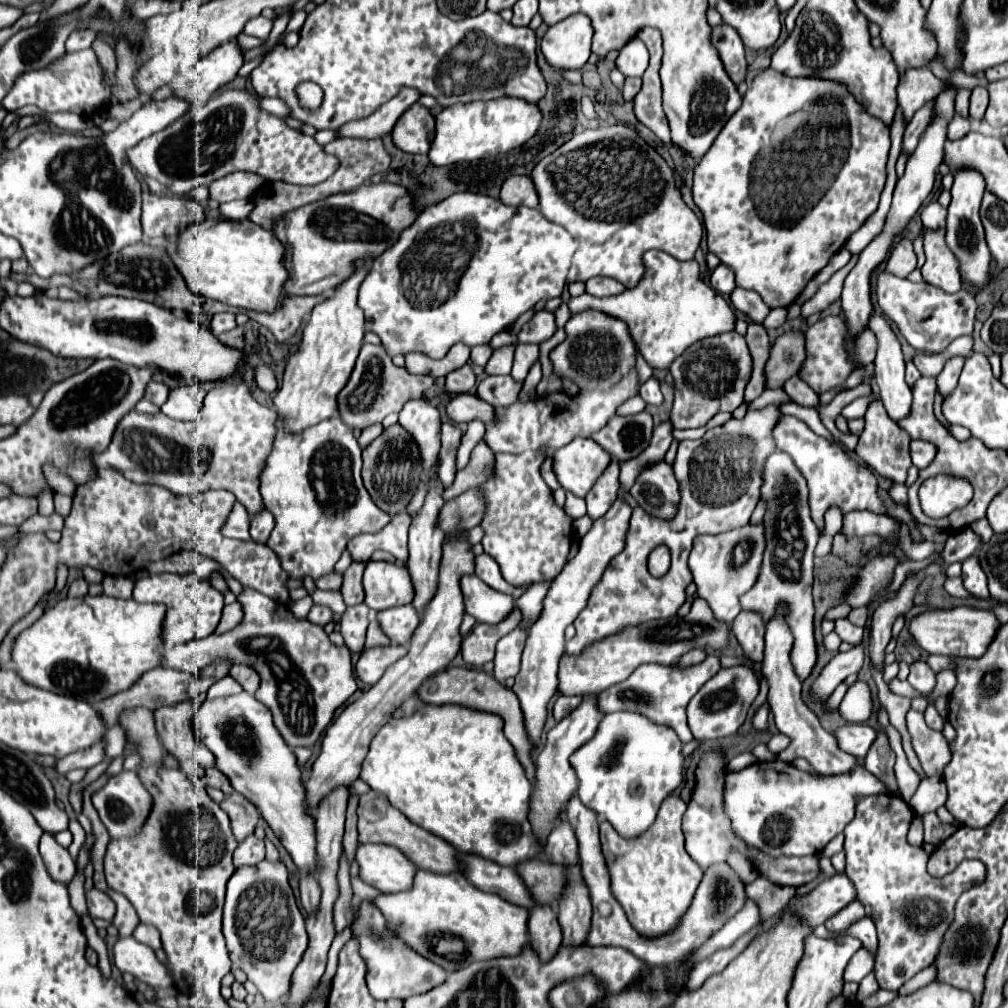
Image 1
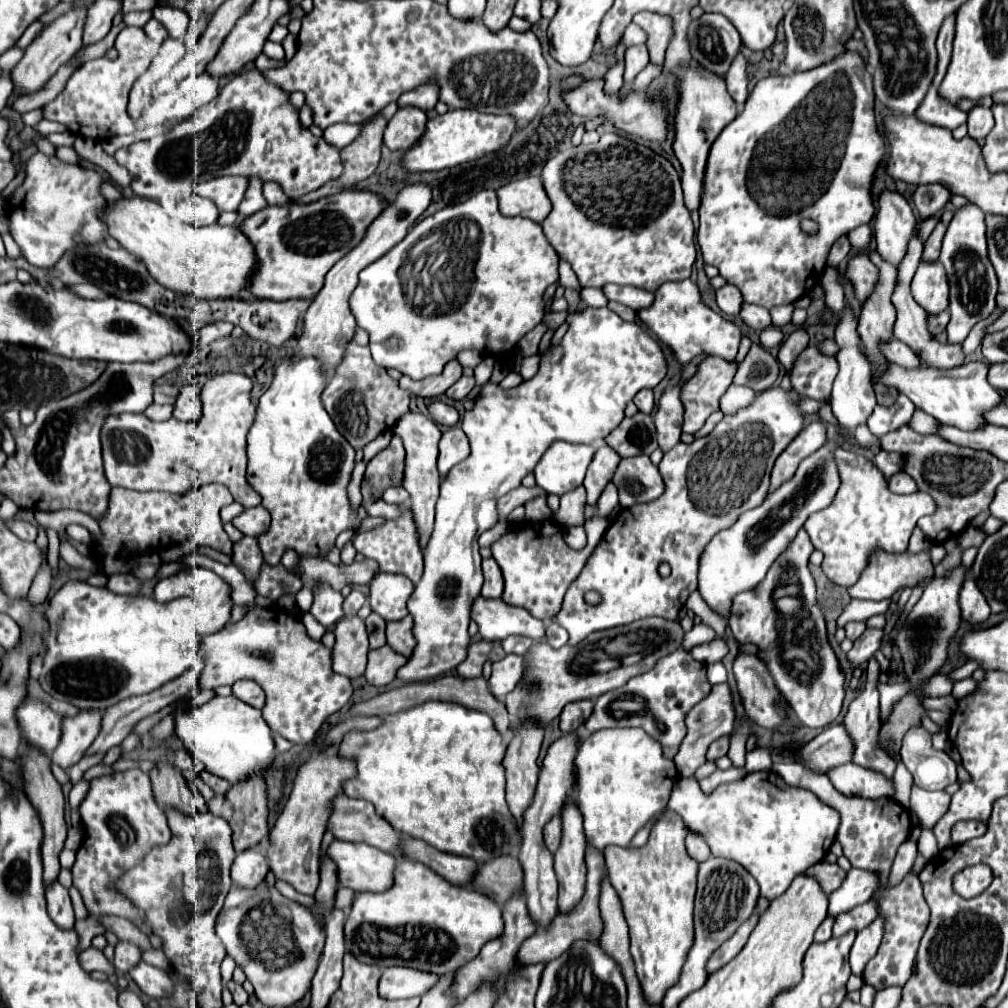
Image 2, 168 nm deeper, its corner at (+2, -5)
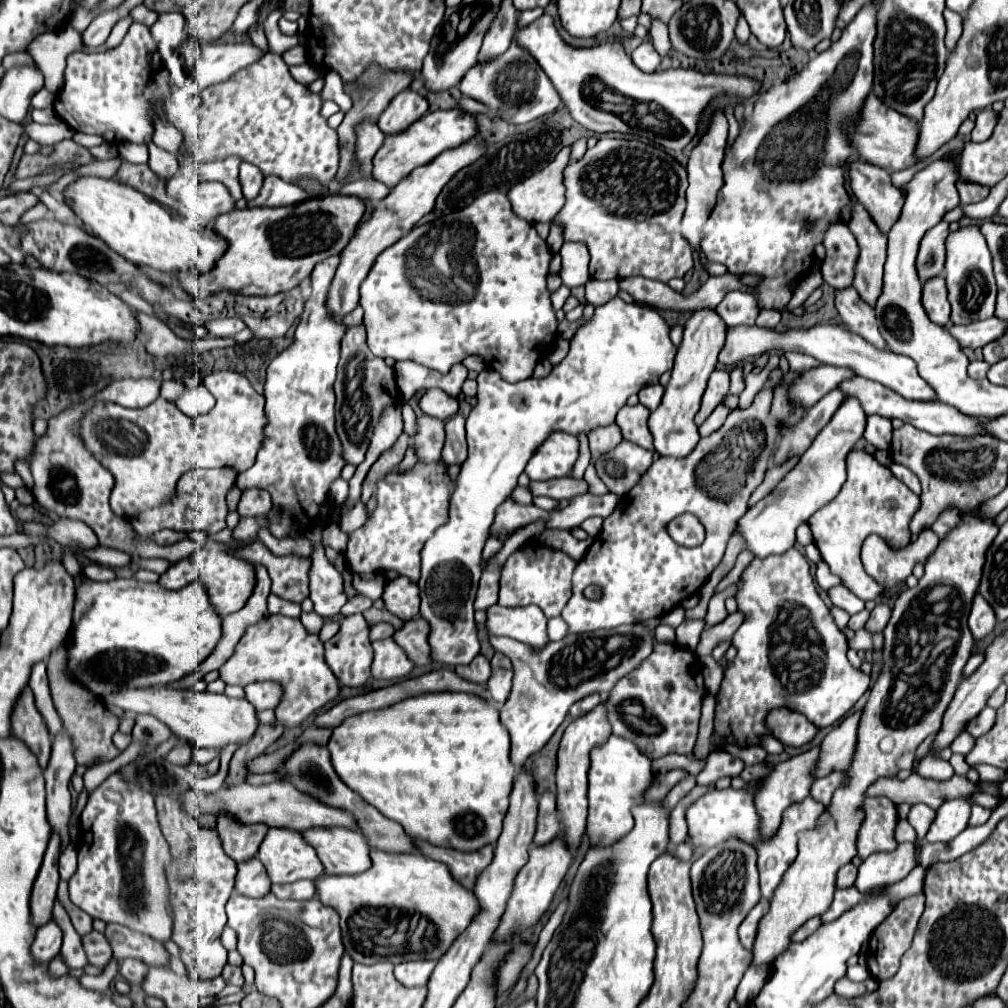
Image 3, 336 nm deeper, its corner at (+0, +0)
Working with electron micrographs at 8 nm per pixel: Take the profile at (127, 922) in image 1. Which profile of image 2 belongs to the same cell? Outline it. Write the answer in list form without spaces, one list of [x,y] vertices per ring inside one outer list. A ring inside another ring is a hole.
[[[119,942],[115,946],[115,960],[113,966],[119,974],[127,974],[135,964],[141,962],[141,952],[137,946],[131,946],[127,942]]]

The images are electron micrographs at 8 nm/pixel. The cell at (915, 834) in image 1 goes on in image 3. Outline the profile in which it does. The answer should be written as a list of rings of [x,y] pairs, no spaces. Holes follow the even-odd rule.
[[[855,887],[837,889],[837,891],[835,891],[833,905],[829,907],[829,911],[827,911],[825,915],[821,915],[821,919],[823,919],[825,923],[835,921],[835,917],[841,917],[841,913],[853,909],[853,905],[859,905],[861,901],[863,901],[863,893],[859,893]]]

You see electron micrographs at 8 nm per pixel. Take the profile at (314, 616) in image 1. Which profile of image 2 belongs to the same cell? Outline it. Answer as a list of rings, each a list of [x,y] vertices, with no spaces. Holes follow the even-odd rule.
[[[317,580],[317,584],[319,586],[313,588],[313,606],[309,612],[317,618],[319,624],[323,624],[325,628],[333,628],[343,618],[343,596],[325,580]]]

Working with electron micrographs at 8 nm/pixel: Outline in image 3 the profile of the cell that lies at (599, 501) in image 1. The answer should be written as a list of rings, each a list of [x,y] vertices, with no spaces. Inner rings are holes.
[[[615,423],[591,431],[589,433],[591,465],[593,465],[593,461],[597,461],[597,457],[601,457],[601,453],[609,453],[609,449],[615,449],[617,443],[621,443],[621,441],[623,441],[623,437],[621,437],[621,431]]]

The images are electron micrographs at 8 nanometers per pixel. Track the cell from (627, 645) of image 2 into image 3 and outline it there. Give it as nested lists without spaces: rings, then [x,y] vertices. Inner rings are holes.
[[[645,623],[599,629],[593,633],[567,633],[561,641],[547,643],[545,649],[531,649],[509,637],[491,637],[489,641],[495,651],[511,659],[515,671],[511,695],[499,713],[501,723],[511,733],[511,761],[515,767],[521,767],[531,753],[539,751],[549,741],[575,701],[591,693],[609,695],[615,683],[637,669],[657,643],[653,629]]]

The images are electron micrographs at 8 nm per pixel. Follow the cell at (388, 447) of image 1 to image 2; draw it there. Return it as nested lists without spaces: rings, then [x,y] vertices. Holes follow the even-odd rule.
[[[393,436],[391,444],[367,464],[365,478],[361,484],[363,502],[375,502],[381,498],[385,488],[401,484],[403,482],[403,462],[405,462],[403,442],[399,436]]]

